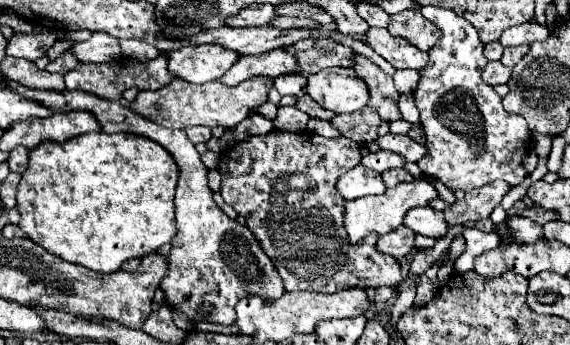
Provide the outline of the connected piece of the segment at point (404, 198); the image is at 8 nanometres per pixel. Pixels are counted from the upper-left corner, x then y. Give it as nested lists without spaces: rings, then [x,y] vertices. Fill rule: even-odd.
[[[418,178],[414,182],[398,184],[380,196],[364,196],[358,200],[350,200],[344,204],[344,228],[348,232],[348,240],[356,244],[356,242],[364,240],[366,234],[370,234],[370,232],[384,236],[386,232],[392,232],[394,228],[398,228],[402,224],[402,220],[410,208],[428,206],[428,202],[434,200],[436,196],[438,196],[436,188],[428,180]]]

